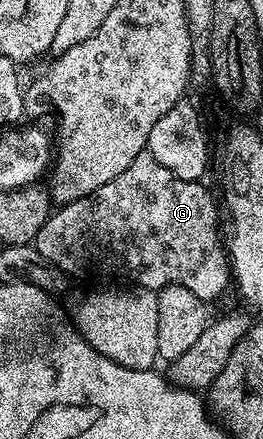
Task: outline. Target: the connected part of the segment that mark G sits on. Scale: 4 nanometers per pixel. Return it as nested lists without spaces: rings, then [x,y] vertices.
[[[147,152],[140,154],[135,156],[135,160],[131,160],[131,164],[127,164],[126,170],[119,172],[119,176],[115,176],[115,180],[107,180],[107,184],[103,184],[103,188],[99,188],[86,198],[58,205],[50,213],[49,219],[43,224],[43,228],[39,228],[35,239],[35,247],[48,262],[73,278],[74,276],[77,278],[113,278],[116,274],[126,274],[133,281],[130,283],[136,284],[140,289],[159,291],[165,286],[182,286],[183,288],[191,288],[191,292],[195,292],[195,296],[200,298],[202,302],[212,303],[212,298],[219,297],[228,288],[229,282],[231,286],[231,261],[226,247],[223,245],[223,238],[217,235],[217,202],[213,199],[212,192],[205,185],[204,181],[179,180],[179,176],[175,176],[175,172],[163,168],[163,164],[159,164],[159,160],[155,160],[155,156],[151,156]]]

